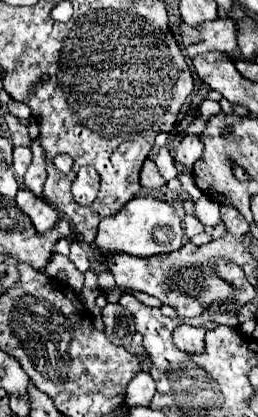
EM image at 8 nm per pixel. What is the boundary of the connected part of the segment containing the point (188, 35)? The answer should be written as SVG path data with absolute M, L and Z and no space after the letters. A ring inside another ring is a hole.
M217 18L197 26L181 22L181 40L191 58L211 50L233 54L237 50L237 24L231 18Z

